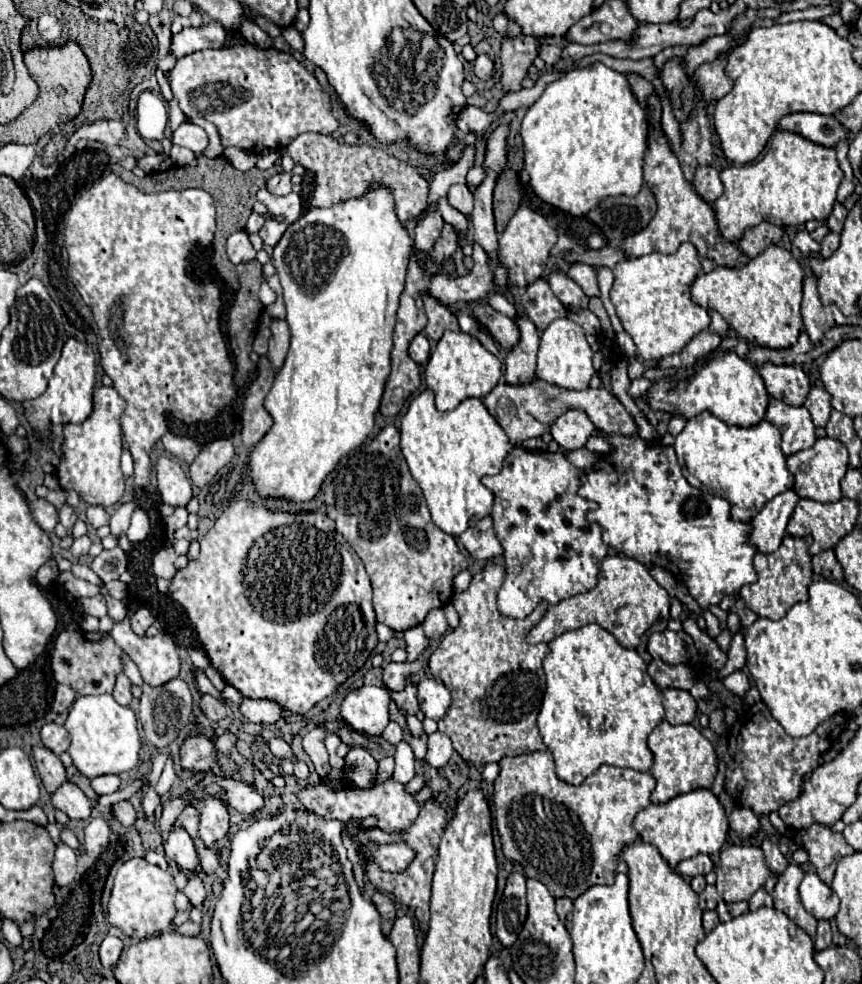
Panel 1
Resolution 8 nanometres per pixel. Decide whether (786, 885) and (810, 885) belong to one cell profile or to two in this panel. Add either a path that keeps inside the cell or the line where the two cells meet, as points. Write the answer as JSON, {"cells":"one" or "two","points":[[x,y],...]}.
{"cells":"two","points":[[804,873],[804,878],[799,884],[799,898],[805,910],[818,921]]}

